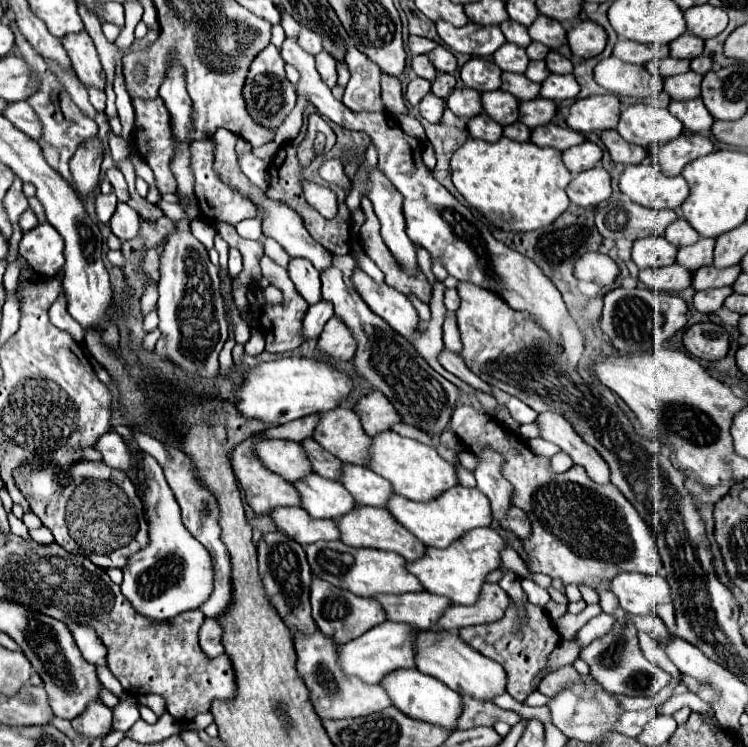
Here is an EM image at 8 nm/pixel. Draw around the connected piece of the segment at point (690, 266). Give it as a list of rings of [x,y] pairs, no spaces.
[[[700,239],[690,247],[678,249],[676,263],[694,273],[704,265],[712,265],[712,251],[714,251],[714,239]]]

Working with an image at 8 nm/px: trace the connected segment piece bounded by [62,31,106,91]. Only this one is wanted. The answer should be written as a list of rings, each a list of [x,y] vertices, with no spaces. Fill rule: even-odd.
[[[82,31],[78,35],[66,35],[62,39],[62,45],[72,61],[72,67],[74,67],[74,73],[78,75],[78,79],[86,87],[96,87],[102,91],[106,85],[106,75],[102,71],[102,65],[98,61],[96,47],[94,47],[90,35],[86,31]]]

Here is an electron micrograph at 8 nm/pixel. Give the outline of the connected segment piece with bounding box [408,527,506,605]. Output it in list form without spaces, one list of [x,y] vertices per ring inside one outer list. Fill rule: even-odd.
[[[480,527],[466,533],[462,539],[454,541],[446,549],[428,549],[426,555],[418,561],[408,563],[408,571],[420,579],[426,591],[434,595],[450,597],[454,603],[460,605],[474,605],[480,597],[480,589],[486,581],[486,575],[500,569],[502,557],[500,553],[506,549],[506,539],[498,535],[492,527]]]

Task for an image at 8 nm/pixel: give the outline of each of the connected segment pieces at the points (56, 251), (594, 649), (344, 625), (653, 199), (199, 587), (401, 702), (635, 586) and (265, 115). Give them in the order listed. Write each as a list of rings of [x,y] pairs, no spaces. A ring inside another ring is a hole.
[[[42,223],[22,235],[18,253],[36,273],[54,275],[64,265],[64,239],[50,223]]]
[[[616,615],[616,617],[618,617],[618,623],[610,631],[610,635],[596,639],[590,647],[582,649],[580,653],[580,659],[586,661],[590,667],[590,677],[596,679],[610,693],[636,697],[636,695],[648,695],[648,691],[660,691],[670,681],[670,675],[644,657],[638,645],[636,631],[628,623],[628,619],[624,615]]]
[[[316,575],[312,577],[312,585],[310,585],[310,603],[312,603],[312,619],[316,621],[316,625],[322,629],[322,633],[332,635],[340,643],[348,643],[358,635],[366,633],[370,627],[376,627],[378,623],[386,621],[386,613],[376,599],[350,595],[348,591],[338,589]]]
[[[652,163],[628,165],[620,175],[620,191],[634,203],[650,209],[678,209],[688,197],[682,175],[666,177]]]
[[[116,431],[102,435],[102,439],[96,443],[96,449],[102,453],[106,465],[120,469],[138,489],[142,489],[142,499],[150,525],[148,545],[132,555],[130,563],[122,569],[124,581],[120,587],[124,597],[138,613],[154,621],[168,621],[178,613],[198,609],[214,589],[212,557],[182,525],[180,507],[174,499],[170,485],[166,483],[162,467],[152,455],[140,449],[130,449],[130,445],[124,443],[124,439]],[[138,467],[142,467],[144,483],[140,483],[138,479]]]
[[[418,669],[416,671],[394,671],[394,673],[386,675],[386,679],[382,681],[382,687],[386,687],[390,699],[404,715],[408,715],[416,721],[426,721],[426,723],[438,725],[446,731],[456,729],[458,719],[462,715],[462,697],[458,693],[454,693],[450,687],[446,687],[442,681],[428,677],[428,675],[420,673]]]
[[[622,573],[612,579],[612,593],[618,597],[620,607],[626,613],[648,615],[654,613],[658,605],[672,603],[670,585],[660,575],[642,573]]]
[[[272,43],[266,49],[262,49],[254,57],[254,61],[250,63],[242,95],[244,95],[246,109],[252,115],[252,119],[258,125],[268,127],[272,131],[276,131],[282,125],[282,121],[288,117],[288,113],[294,109],[294,105],[296,105],[296,91],[294,91],[292,83],[286,79],[284,59],[280,57],[280,51]]]

